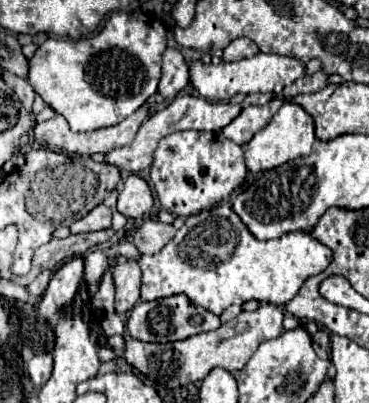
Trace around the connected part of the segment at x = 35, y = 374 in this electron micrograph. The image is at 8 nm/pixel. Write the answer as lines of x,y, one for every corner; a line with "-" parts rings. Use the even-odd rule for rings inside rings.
49,352
34,355
34,359
28,363
28,373
35,386
41,387
46,383
46,379
50,379
53,363
53,356

